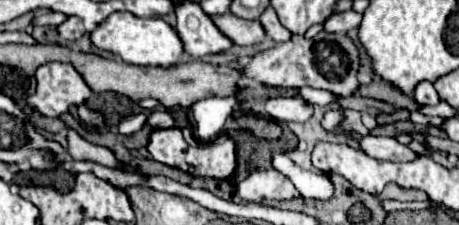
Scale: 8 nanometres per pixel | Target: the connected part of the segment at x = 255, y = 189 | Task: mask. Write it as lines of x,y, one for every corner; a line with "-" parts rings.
252,169
246,179
236,185
240,197
250,203
260,203
264,199
294,199
300,197
296,187
276,169

